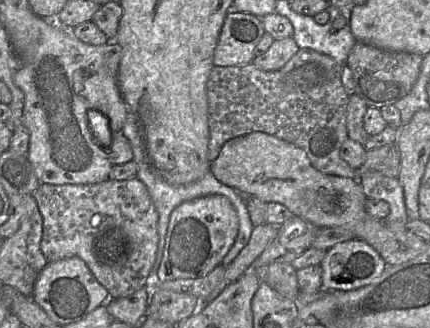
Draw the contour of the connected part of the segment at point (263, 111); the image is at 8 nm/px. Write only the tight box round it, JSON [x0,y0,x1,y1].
[206,48,358,179]

